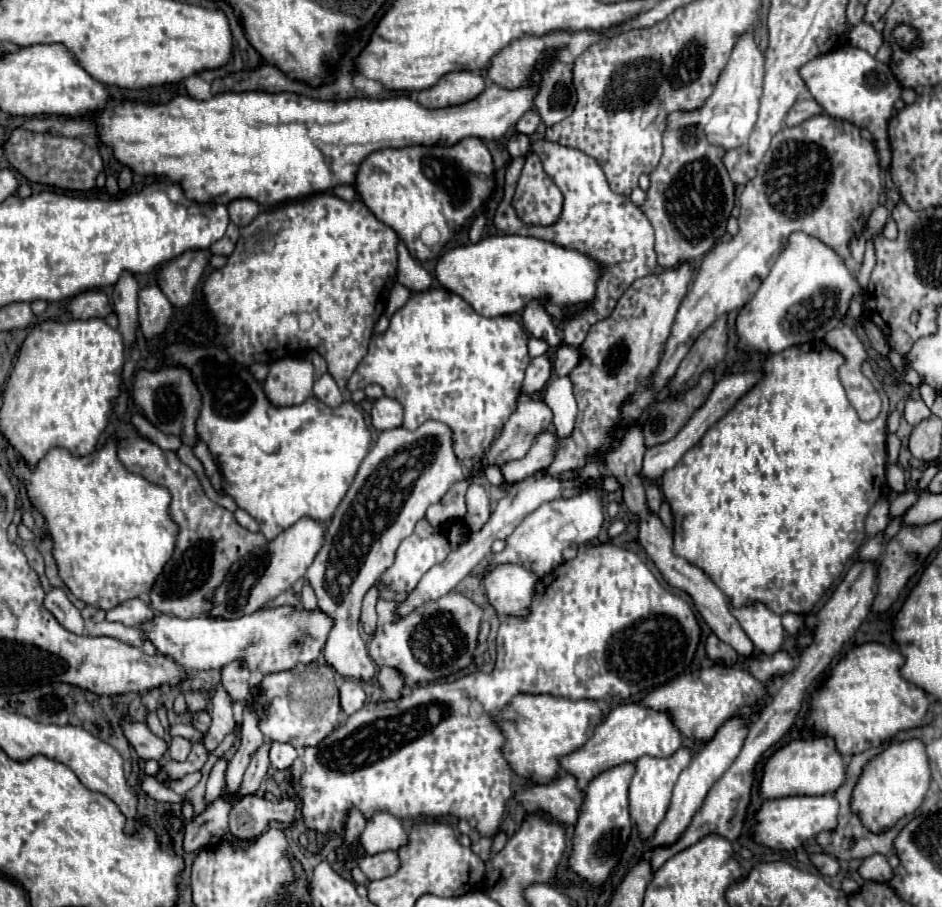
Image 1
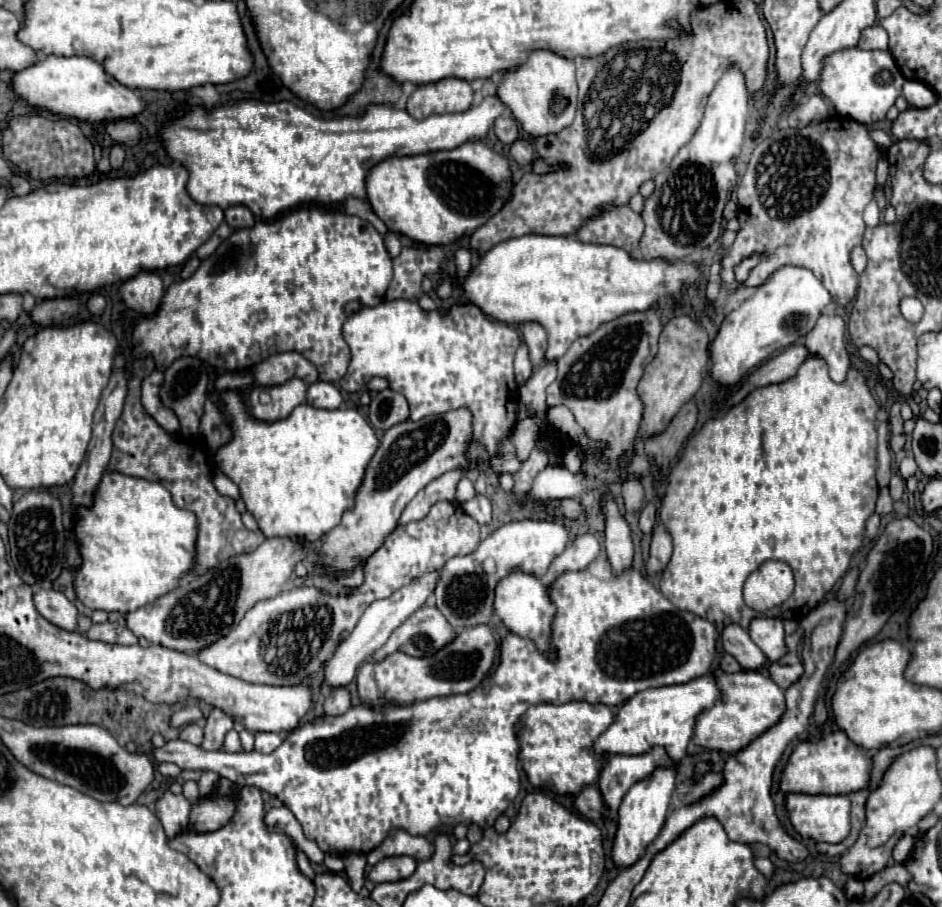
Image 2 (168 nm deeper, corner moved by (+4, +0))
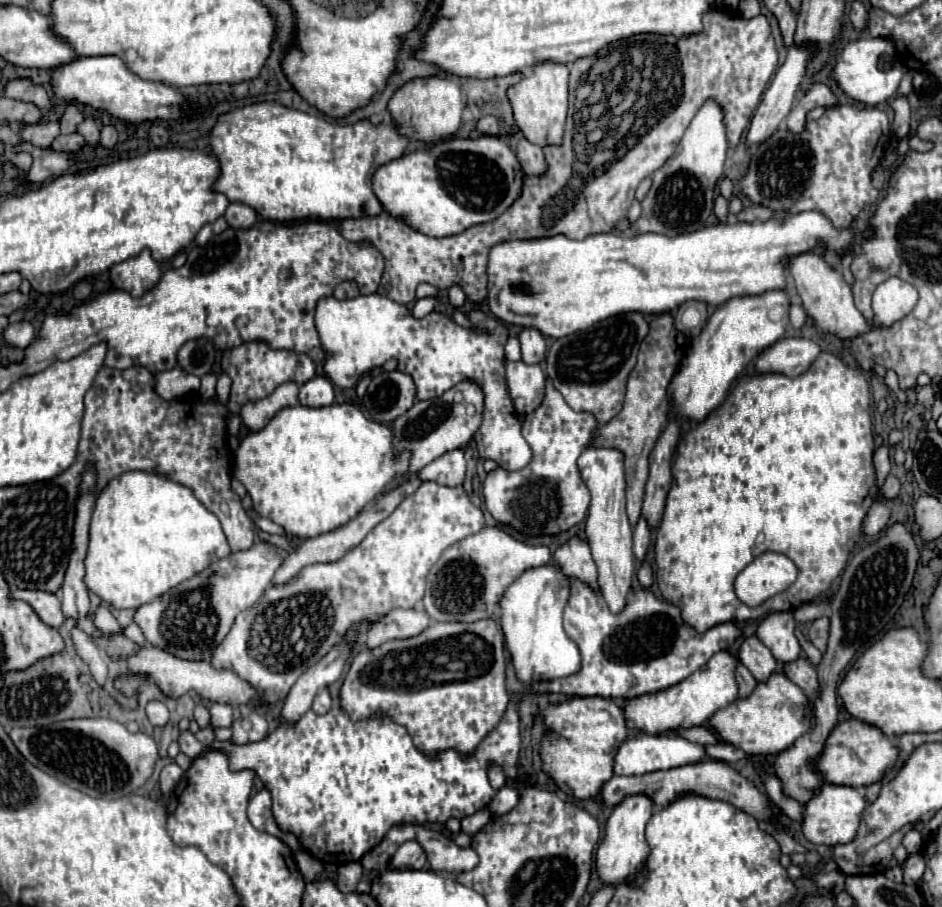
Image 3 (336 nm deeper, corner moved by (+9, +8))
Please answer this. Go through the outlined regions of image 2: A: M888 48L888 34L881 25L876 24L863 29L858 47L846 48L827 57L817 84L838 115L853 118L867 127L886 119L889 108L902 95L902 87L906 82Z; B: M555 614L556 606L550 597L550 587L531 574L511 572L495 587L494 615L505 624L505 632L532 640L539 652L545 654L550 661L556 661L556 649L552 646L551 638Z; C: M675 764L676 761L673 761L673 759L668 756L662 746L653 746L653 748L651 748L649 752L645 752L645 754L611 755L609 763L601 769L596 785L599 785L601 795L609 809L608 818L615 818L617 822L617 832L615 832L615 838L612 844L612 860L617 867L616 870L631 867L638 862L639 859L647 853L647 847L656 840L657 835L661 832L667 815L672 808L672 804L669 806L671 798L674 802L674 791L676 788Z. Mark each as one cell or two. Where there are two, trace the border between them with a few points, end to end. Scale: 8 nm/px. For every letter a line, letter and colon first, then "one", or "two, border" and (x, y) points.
A: two, border (858, 47), (862, 49), (887, 50)
B: one
C: two, border (673, 769), (658, 767), (639, 779), (622, 797), (615, 817)

